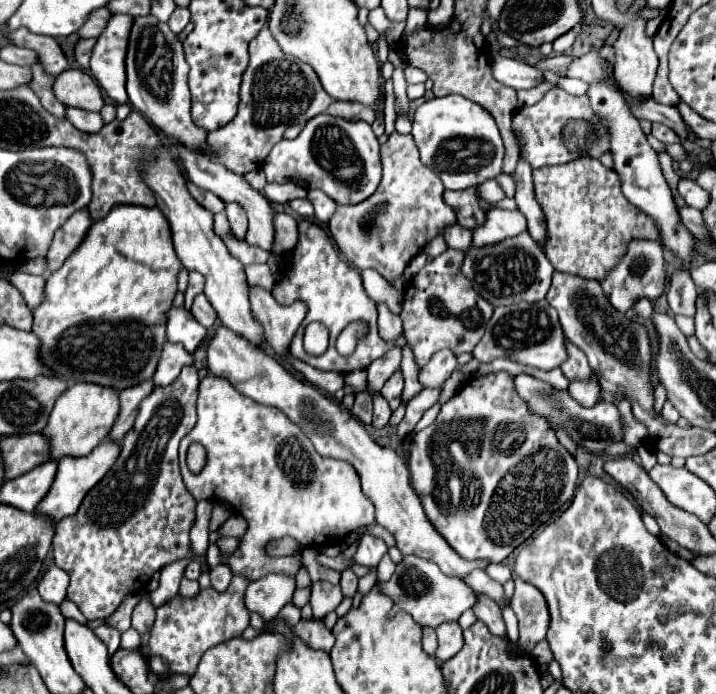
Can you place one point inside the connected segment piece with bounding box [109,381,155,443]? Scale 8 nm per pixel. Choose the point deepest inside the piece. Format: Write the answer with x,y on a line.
130,399

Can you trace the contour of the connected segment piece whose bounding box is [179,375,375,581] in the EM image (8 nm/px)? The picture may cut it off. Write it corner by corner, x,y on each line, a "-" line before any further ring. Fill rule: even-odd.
207,375
199,385
199,401
197,401
197,425
191,433
187,433
181,439
179,445
179,465
181,475
185,481
185,487
189,493
197,499
210,499
217,497
221,501
231,503
239,513
247,519
247,533
241,537
239,549
229,557
229,567
235,575
247,575
251,581
261,579
269,573
287,573
295,575
299,571
299,553
291,557
269,557
265,553
265,545
271,539
279,537
293,537
299,541
299,545
313,547
323,545
329,541
343,541
349,533
353,533
357,527
373,525
375,523
375,507
371,507
371,501
363,495
359,487
359,475
355,467
347,461
321,457
313,443
305,437
305,433
289,421
289,417
275,407
259,405
251,397
239,393
227,379
-
191,443
201,443
207,449
207,465
199,475
193,475
187,469
185,455
187,447

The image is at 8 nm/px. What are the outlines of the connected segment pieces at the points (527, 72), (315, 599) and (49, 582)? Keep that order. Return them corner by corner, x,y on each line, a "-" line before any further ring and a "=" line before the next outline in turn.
497,55
491,61
491,69
493,69
493,75
497,81
501,81
507,87
513,87
515,91
531,89
531,87
545,83
545,77
537,67
533,67
521,59
515,59
515,57
=
313,583
311,607
313,607
315,617
325,617
327,613
333,613
341,601
343,601
343,593
339,585
=
53,565
39,581
37,585
37,591
39,595
49,601
49,603
55,603
55,605
61,605
65,595
67,595
67,585
69,585
69,575
59,569
57,565

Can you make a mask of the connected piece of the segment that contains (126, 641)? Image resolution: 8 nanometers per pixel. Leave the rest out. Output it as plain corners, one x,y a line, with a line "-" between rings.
131,627
125,633
121,633
121,647
125,649
139,649
141,647
141,635

